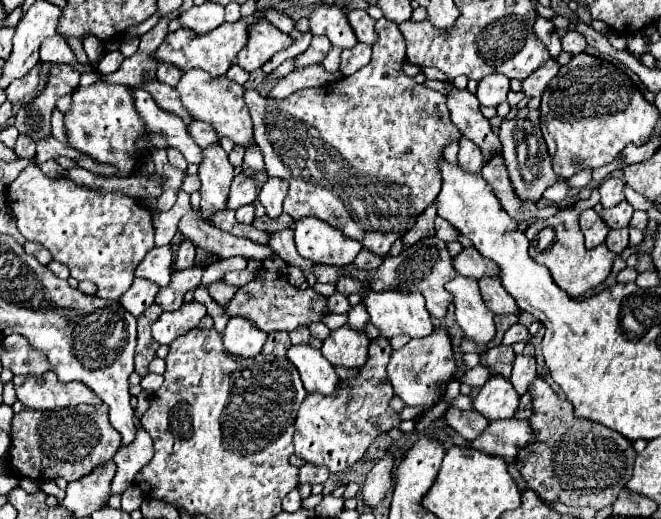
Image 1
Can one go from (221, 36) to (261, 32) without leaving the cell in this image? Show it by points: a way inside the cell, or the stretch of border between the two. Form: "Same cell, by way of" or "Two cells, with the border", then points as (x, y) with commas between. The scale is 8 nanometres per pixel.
Two cells, with the border (235, 64), (238, 53), (248, 44), (249, 30), (251, 30), (252, 25), (256, 25), (256, 23), (259, 23), (260, 21), (267, 21)

